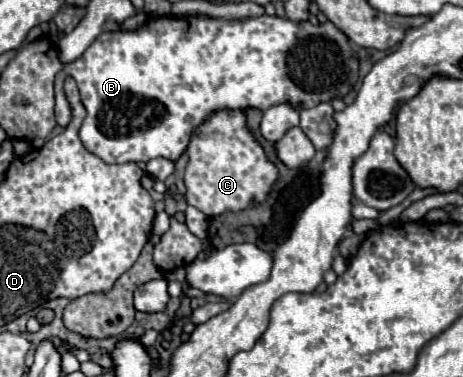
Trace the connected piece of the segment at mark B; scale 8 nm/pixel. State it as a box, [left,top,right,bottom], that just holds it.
[55,16,359,164]

